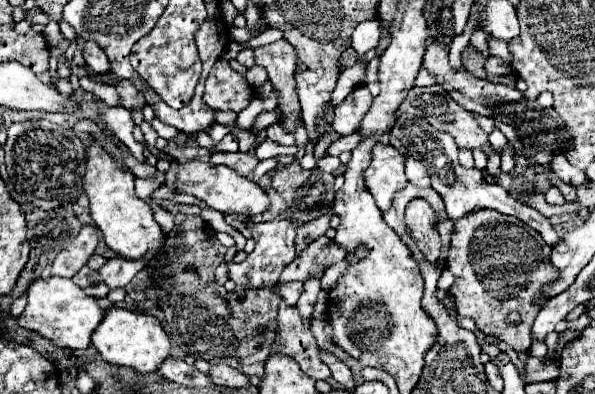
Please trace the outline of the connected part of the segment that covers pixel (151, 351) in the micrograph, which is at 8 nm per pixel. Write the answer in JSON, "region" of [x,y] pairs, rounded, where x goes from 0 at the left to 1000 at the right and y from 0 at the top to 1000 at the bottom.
{"region":[[[185,779],[175,789],[171,820],[155,845],[155,876],[165,886],[175,916],[188,926],[212,926],[235,947],[266,942],[272,916],[286,901],[286,860],[262,805],[202,779]]]}

